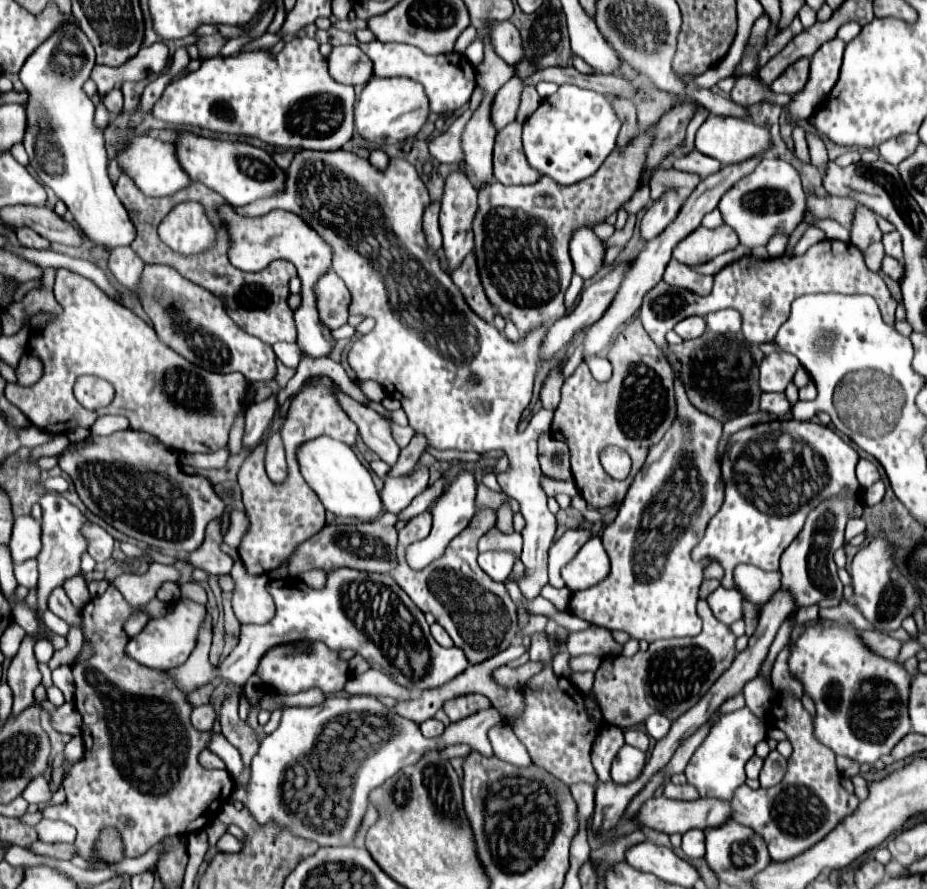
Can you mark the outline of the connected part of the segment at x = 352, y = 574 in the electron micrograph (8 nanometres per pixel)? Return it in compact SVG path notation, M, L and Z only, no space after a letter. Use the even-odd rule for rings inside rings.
M336 569L328 573L326 587L316 591L310 589L298 577L284 577L270 581L266 591L272 595L276 603L276 615L272 621L264 625L248 625L242 627L240 641L234 651L220 665L212 665L208 661L208 647L212 633L200 637L200 645L192 651L190 659L168 671L174 685L190 695L196 689L212 683L218 677L232 681L234 685L244 685L248 675L258 669L260 659L278 645L288 645L296 641L322 641L332 651L352 649L356 655L364 657L370 667L384 671L392 681L410 689L432 689L448 683L456 675L460 675L468 661L458 647L444 649L434 641L424 641L424 663L418 663L418 643L412 647L412 609L414 603L410 597L398 587L398 583L390 575L372 575L366 571L352 569Z

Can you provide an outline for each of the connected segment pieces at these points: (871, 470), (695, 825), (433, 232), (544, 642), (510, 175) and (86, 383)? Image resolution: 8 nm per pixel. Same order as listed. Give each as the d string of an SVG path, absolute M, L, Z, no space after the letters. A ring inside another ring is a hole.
M860 459L856 465L856 475L860 479L860 485L866 489L872 483L876 483L880 479L880 471L876 467L876 463L872 463L870 459Z
M652 797L648 803L644 803L644 807L640 809L640 815L636 815L636 819L652 829L658 829L662 833L686 833L690 829L710 829L710 827L720 827L724 825L728 819L732 819L732 805L728 801L722 799L696 799L696 801L674 801L668 797Z
M430 203L424 209L424 217L422 217L422 225L424 225L424 235L426 235L426 243L430 249L438 251L442 247L442 234L439 226L440 203Z
M544 631L532 635L532 645L530 645L528 653L530 653L530 659L532 661L544 661L544 659L550 659L552 657L550 643L548 643L548 637L546 637Z
M510 123L496 135L494 145L494 177L504 185L530 185L540 175L528 167L522 151L522 125Z
M82 375L74 385L74 395L86 409L102 409L112 403L114 389L108 381L92 375Z

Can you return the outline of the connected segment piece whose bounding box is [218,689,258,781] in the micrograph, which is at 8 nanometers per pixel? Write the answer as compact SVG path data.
M236 689L234 693L226 695L222 701L222 707L218 711L218 719L220 719L220 727L222 727L222 735L242 753L244 759L244 775L240 777L240 781L248 779L248 771L250 771L250 759L256 755L258 751L258 737L256 733L246 725L246 721L240 721L238 717L238 705L242 699L242 691Z

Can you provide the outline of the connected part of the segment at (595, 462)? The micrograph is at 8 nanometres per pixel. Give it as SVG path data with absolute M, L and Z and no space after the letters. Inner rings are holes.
M639 318L628 323L614 339L608 359L612 363L612 379L598 383L588 365L582 362L562 385L562 399L554 411L552 435L564 439L570 449L572 473L576 475L576 487L590 507L614 507L622 503L630 489L634 475L642 469L650 447L660 443L664 433L676 419L676 395L674 395L674 369L656 343L646 335ZM636 367L636 383L624 383L629 370ZM616 445L632 457L632 471L624 481L616 481L606 475L600 453Z

